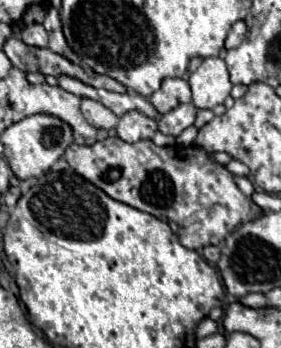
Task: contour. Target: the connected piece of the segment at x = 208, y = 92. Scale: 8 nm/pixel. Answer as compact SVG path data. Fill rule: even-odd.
M207 57L195 73L189 77L189 87L193 91L193 105L197 109L213 109L223 103L231 93L231 81L225 61L219 57Z

